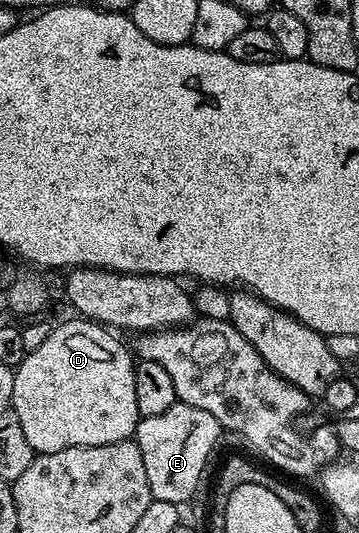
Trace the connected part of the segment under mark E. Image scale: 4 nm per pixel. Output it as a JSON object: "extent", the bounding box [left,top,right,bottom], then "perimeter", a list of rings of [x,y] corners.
{"extent":[135,401,223,505],"perimeter":[[[178,401],[167,409],[167,413],[155,413],[155,417],[144,417],[138,422],[135,441],[139,445],[139,453],[143,453],[143,465],[147,468],[147,485],[151,485],[154,499],[171,501],[184,505],[197,491],[201,478],[205,475],[205,466],[223,436],[223,428],[211,413],[203,413],[203,409],[195,409],[195,405],[187,405]]]}

